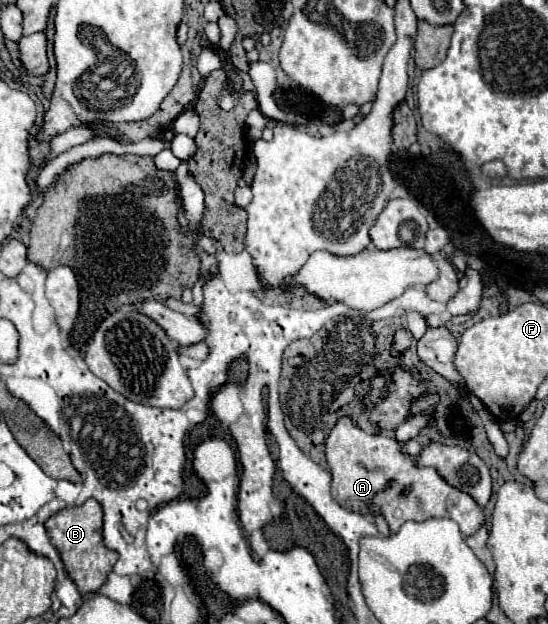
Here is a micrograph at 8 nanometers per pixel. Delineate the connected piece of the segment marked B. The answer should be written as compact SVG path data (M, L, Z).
M88 499L86 503L82 503L78 507L66 507L66 509L58 511L56 515L52 515L46 521L48 537L50 537L52 545L60 551L64 567L70 573L72 581L78 585L78 591L82 595L94 593L106 581L108 573L112 571L112 567L118 559L118 553L104 545L102 517L104 517L104 513L102 513L100 503L96 503L96 499Z

